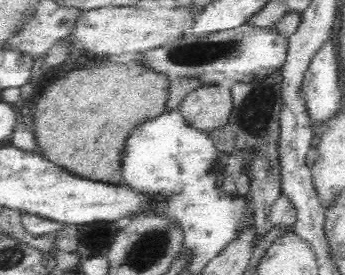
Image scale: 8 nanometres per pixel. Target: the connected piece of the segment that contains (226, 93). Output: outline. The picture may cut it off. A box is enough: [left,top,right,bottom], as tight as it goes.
[179,85,234,136]

